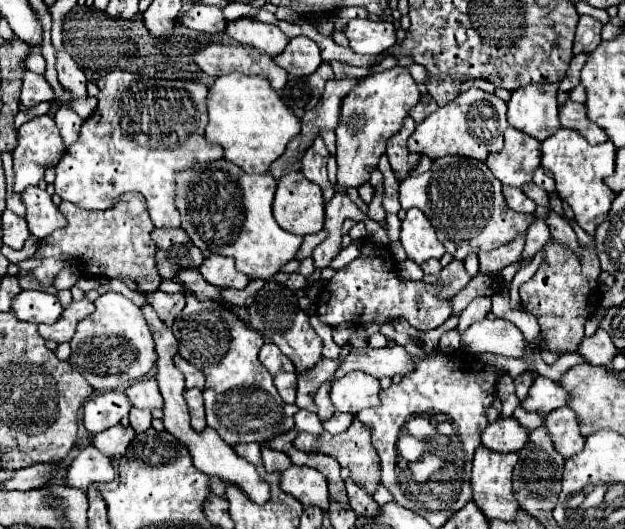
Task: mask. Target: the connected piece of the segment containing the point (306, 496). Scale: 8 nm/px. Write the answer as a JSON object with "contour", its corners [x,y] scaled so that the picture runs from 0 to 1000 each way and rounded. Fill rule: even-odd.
{"contour":[[[466,879],[459,890],[450,894],[450,924],[478,943],[488,958],[507,955],[517,966],[526,962],[523,909],[507,887]]]}

